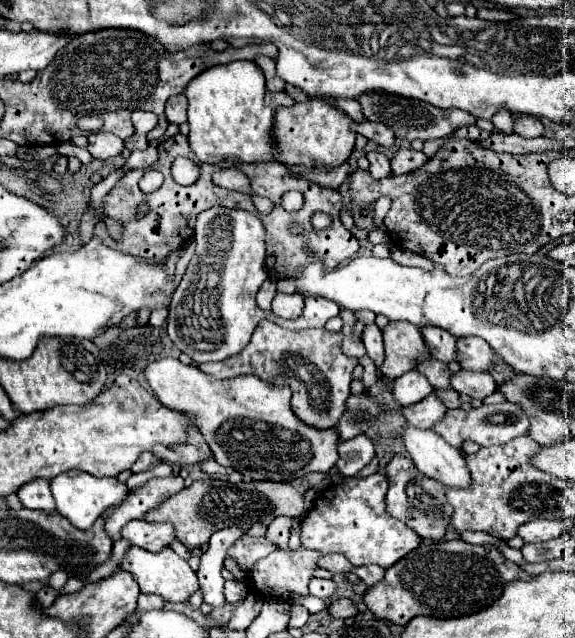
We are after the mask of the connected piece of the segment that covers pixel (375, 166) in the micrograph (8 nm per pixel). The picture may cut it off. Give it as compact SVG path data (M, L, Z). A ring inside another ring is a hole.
M368 152L366 158L368 158L368 162L370 162L368 172L370 172L372 178L380 180L380 178L390 176L390 160L388 160L382 152Z

